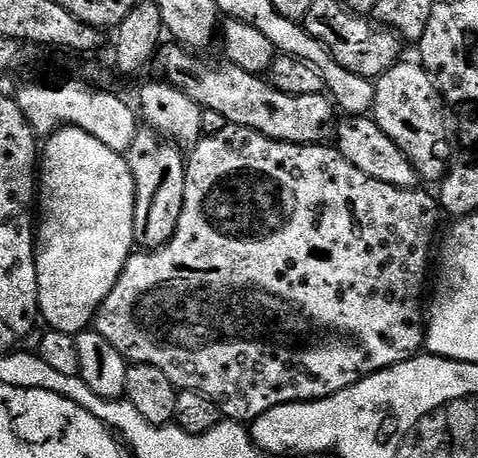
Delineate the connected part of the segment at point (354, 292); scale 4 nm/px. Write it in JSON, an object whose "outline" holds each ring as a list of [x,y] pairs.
{"outline":[[[230,125],[223,128],[223,132],[204,135],[201,141],[188,151],[185,167],[183,212],[179,212],[175,236],[171,236],[171,240],[166,246],[148,252],[135,252],[129,257],[115,288],[111,288],[107,300],[103,300],[103,304],[97,309],[95,328],[110,344],[115,344],[115,348],[119,348],[119,352],[124,356],[126,362],[130,364],[138,362],[159,368],[159,372],[163,372],[163,376],[167,376],[167,380],[171,380],[171,384],[177,387],[178,391],[194,390],[199,392],[214,402],[221,409],[221,413],[226,419],[242,424],[251,424],[259,416],[263,416],[263,412],[271,412],[271,408],[275,408],[279,404],[314,402],[320,398],[331,396],[348,386],[354,386],[359,380],[363,380],[375,372],[386,370],[388,366],[407,361],[408,358],[414,357],[424,347],[426,323],[423,321],[421,293],[425,290],[425,273],[429,270],[429,249],[433,246],[433,237],[437,234],[437,225],[440,224],[441,218],[443,219],[443,211],[434,195],[432,198],[431,195],[424,194],[421,188],[404,190],[398,186],[387,184],[383,180],[375,180],[371,176],[367,176],[367,172],[359,172],[359,168],[355,168],[355,164],[351,164],[346,158],[341,157],[341,151],[337,149],[336,145],[300,146],[298,142],[280,142],[274,138],[263,136],[251,128]]]}

